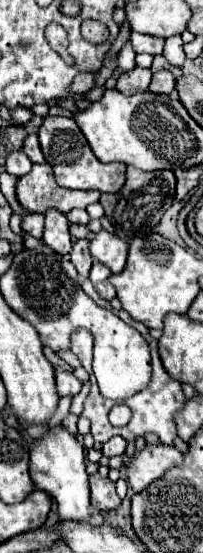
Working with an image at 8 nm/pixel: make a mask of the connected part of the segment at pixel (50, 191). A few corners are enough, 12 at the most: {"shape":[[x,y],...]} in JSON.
{"shape":[[50,164],[18,178],[22,208],[66,214],[98,202],[100,192],[60,188]]}

